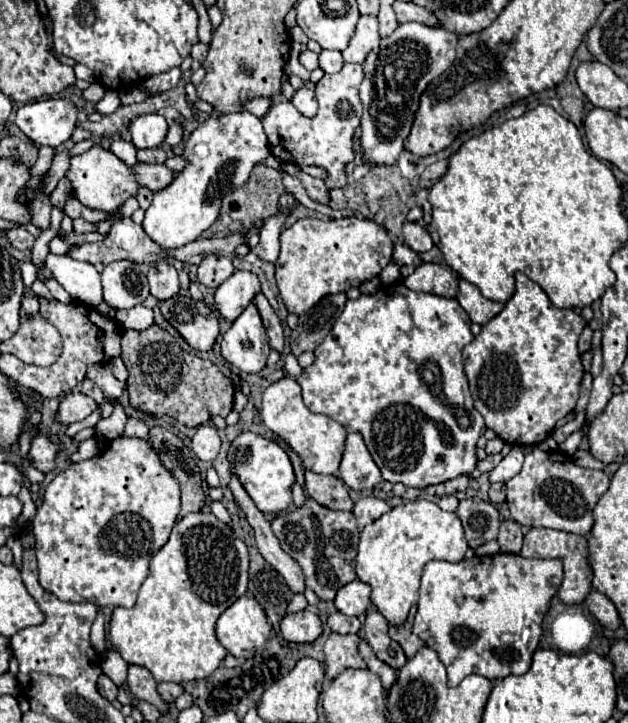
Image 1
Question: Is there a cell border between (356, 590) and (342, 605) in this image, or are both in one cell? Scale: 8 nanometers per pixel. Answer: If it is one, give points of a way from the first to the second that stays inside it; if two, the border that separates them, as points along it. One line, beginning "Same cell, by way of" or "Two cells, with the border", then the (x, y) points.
Same cell, by way of (342, 604)

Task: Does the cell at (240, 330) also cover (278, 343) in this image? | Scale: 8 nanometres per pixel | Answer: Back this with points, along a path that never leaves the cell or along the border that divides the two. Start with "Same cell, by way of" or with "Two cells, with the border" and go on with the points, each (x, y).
Two cells, with the border (253, 303), (255, 303), (255, 305), (257, 306), (262, 322), (264, 323), (269, 338), (269, 345), (271, 346), (271, 348)

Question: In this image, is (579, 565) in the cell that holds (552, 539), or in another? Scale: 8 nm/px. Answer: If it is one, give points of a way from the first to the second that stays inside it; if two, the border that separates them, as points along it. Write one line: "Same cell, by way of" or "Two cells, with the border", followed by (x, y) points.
Same cell, by way of (565, 551)

